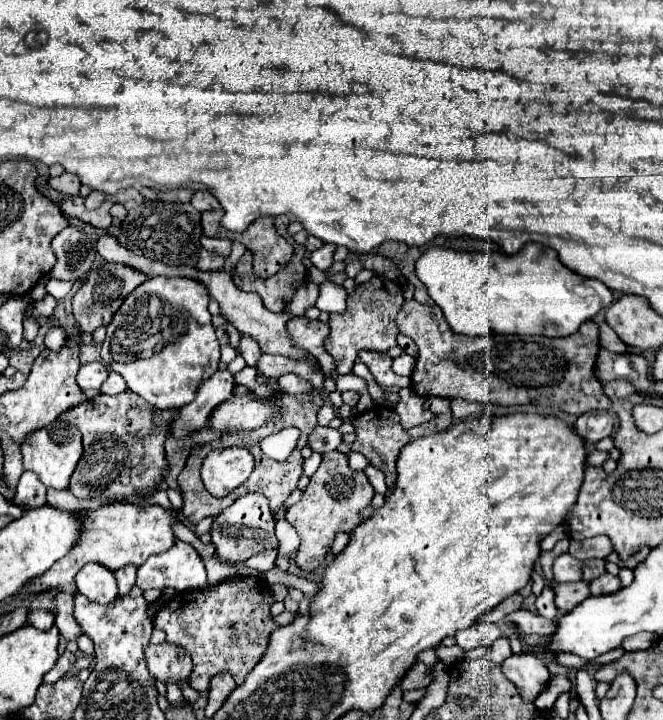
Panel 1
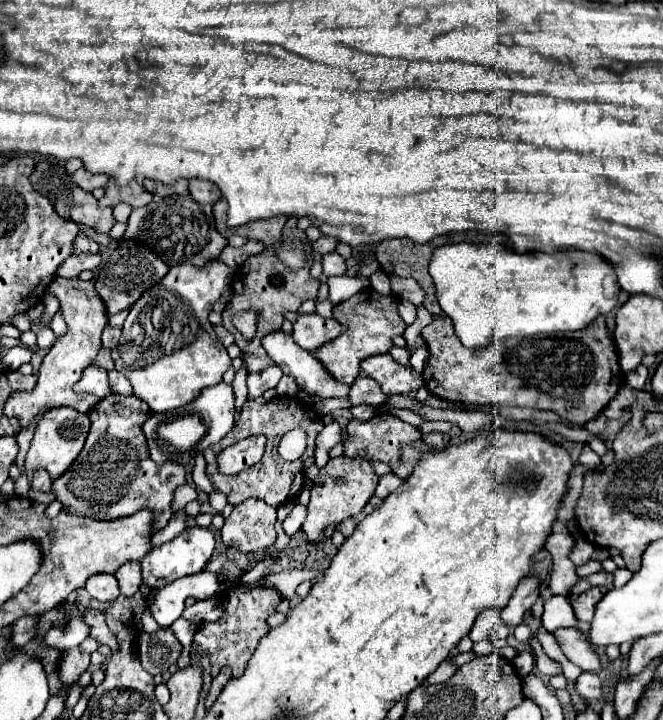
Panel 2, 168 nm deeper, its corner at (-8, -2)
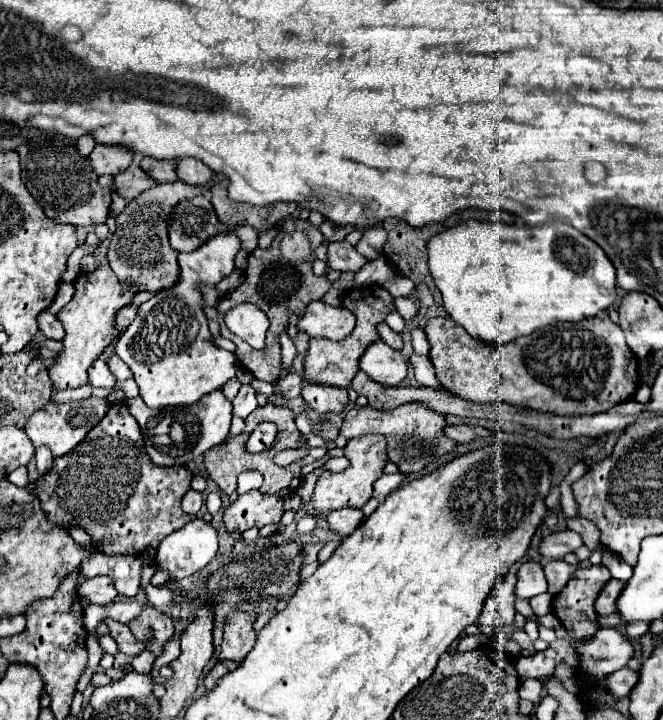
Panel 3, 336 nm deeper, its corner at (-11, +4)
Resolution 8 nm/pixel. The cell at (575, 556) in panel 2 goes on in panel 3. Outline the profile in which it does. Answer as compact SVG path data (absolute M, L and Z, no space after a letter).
M565 529L565 531L557 531L557 533L549 533L547 539L541 541L539 545L539 553L543 555L543 559L563 559L567 553L575 553L579 547L583 545L583 539L579 533Z

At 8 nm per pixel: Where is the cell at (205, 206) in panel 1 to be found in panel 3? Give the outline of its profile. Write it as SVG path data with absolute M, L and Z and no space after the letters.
M183 159L177 165L177 175L187 185L203 187L203 185L207 185L211 181L213 171L205 163L201 163L197 159Z

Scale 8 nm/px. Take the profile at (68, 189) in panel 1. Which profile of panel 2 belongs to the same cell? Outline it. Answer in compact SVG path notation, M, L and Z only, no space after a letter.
M84 167L78 169L72 177L74 177L76 185L80 185L84 191L92 191L92 189L96 189L96 187L104 187L104 185L108 183L108 175L104 175L104 173L92 175L92 173L86 171Z

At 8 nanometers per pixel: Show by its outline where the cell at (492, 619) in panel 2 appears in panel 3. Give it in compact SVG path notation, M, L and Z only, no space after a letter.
M523 560L511 567L511 573L507 579L501 579L489 597L485 599L483 613L479 615L481 625L491 625L491 627L503 627L503 625L513 625L515 623L515 597L513 597L513 587L517 579L517 571Z

